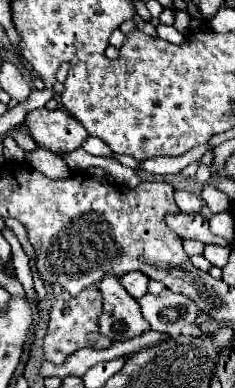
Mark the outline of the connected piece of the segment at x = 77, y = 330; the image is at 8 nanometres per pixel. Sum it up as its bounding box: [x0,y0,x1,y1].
[44,287,112,365]

